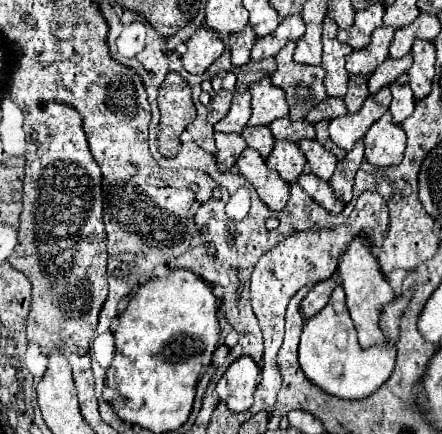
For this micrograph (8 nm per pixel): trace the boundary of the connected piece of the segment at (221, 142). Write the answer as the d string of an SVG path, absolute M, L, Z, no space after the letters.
M216 132L214 138L216 138L216 148L218 148L216 164L222 172L226 172L236 164L238 156L246 148L244 138L242 134L222 134L222 132Z

